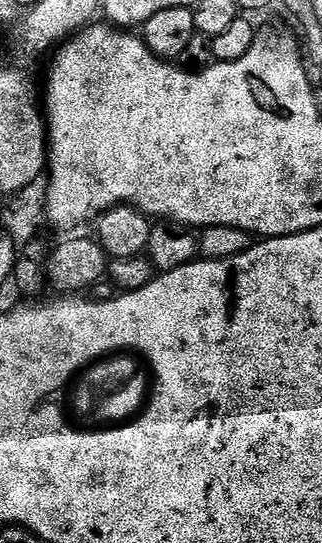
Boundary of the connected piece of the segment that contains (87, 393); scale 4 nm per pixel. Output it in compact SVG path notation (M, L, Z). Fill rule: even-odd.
M116 344L106 355L96 354L91 363L70 376L51 395L51 405L56 407L61 420L72 430L79 430L84 437L98 435L111 438L124 430L139 425L137 419L143 413L143 395L151 393L147 373L155 367L153 355L146 348Z

